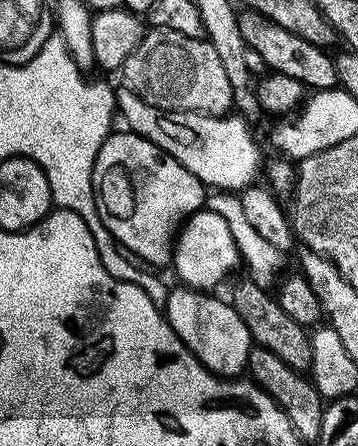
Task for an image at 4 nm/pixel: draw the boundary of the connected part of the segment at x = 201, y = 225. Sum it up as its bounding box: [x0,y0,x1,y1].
[171,210,242,294]

